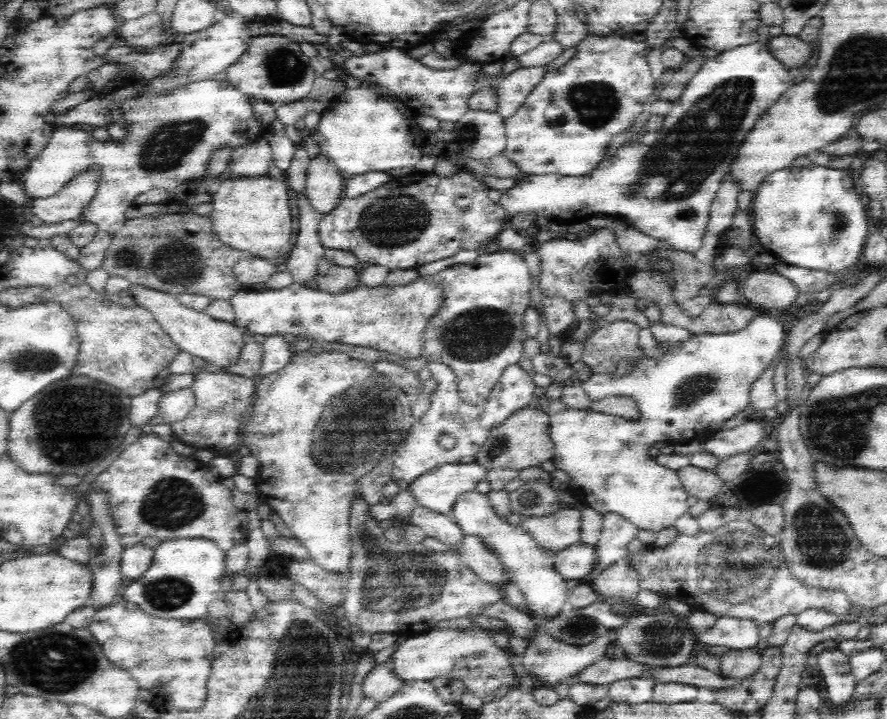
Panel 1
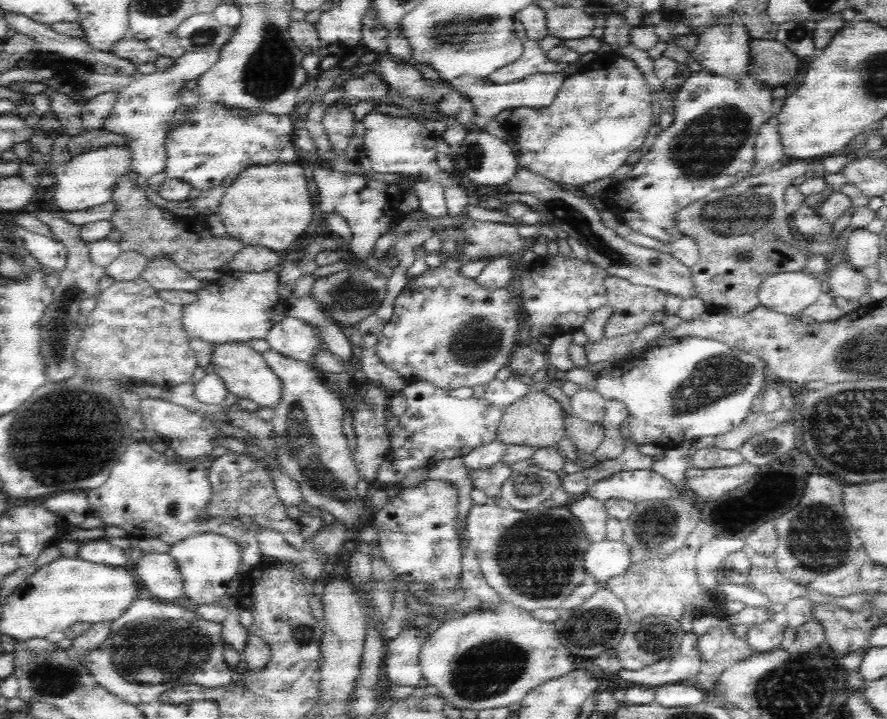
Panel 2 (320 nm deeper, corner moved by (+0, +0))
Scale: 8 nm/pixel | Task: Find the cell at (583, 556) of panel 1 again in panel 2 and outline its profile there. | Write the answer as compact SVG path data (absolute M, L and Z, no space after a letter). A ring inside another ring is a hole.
M606 538L591 543L585 552L585 572L596 582L606 582L624 574L632 563L630 547L623 540L614 542Z

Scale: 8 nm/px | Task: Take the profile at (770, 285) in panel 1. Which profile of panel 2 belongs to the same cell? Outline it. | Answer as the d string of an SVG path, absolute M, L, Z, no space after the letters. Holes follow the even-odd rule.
M779 272L769 277L768 280L762 282L762 288L760 288L758 294L760 304L788 317L799 318L801 312L814 304L823 292L821 282L804 272Z

